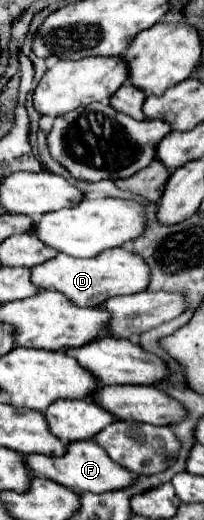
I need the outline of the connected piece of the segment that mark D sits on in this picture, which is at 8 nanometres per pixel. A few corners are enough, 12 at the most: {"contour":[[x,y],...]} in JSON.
{"contour":[[116,247],[94,259],[58,253],[30,269],[38,289],[78,307],[148,287],[136,253]]}

